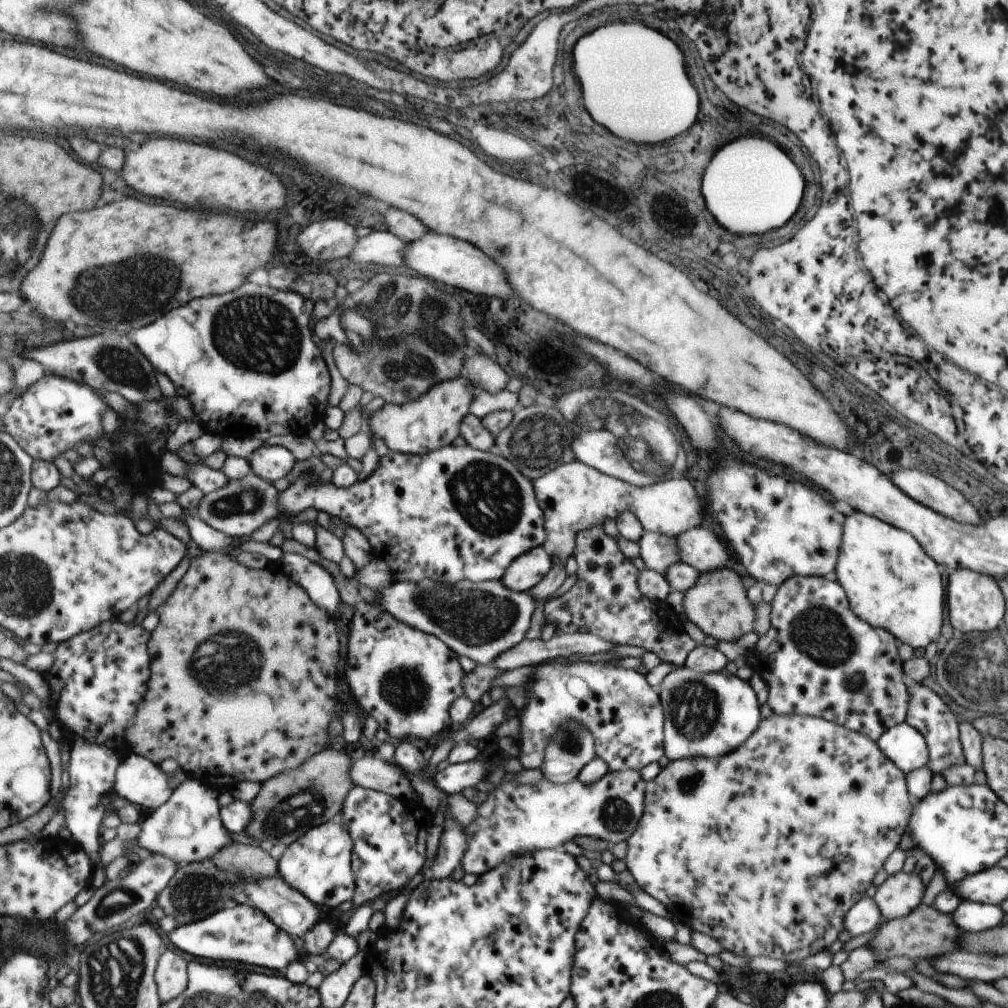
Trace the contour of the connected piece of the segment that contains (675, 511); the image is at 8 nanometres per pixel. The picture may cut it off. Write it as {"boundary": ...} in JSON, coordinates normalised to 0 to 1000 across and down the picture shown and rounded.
{"boundary":[[[567,457],[556,460],[540,470],[531,477],[533,497],[540,505],[542,513],[542,530],[545,531],[544,537],[550,540],[547,553],[554,554],[558,558],[558,562],[562,562],[562,558],[565,552],[568,552],[568,546],[571,544],[571,532],[576,526],[581,524],[589,524],[589,522],[598,522],[601,516],[610,516],[613,510],[617,508],[627,508],[634,514],[635,520],[643,526],[643,528],[651,528],[653,530],[661,530],[661,532],[673,532],[681,526],[690,524],[697,518],[698,510],[694,514],[694,498],[692,492],[687,484],[687,480],[681,474],[665,474],[658,476],[647,482],[639,482],[639,484],[631,484],[623,478],[603,472],[591,464],[587,464],[575,457]]]}

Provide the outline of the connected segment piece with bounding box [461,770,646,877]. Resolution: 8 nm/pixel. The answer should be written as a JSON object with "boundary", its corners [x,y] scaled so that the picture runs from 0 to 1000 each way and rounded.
{"boundary":[[[631,764],[616,766],[603,765],[603,768],[601,768],[599,772],[595,773],[593,776],[589,776],[589,778],[580,778],[575,776],[572,772],[560,778],[549,777],[542,773],[536,774],[534,778],[518,778],[518,780],[514,780],[512,777],[497,778],[490,786],[484,788],[484,792],[482,792],[476,800],[473,800],[474,812],[468,813],[468,817],[460,819],[460,825],[464,827],[464,829],[462,829],[462,831],[464,831],[464,841],[462,841],[464,845],[460,845],[460,851],[458,851],[457,855],[458,861],[460,861],[460,865],[472,867],[472,869],[475,870],[477,867],[484,866],[485,863],[492,861],[492,859],[496,859],[498,855],[502,855],[506,849],[514,849],[514,847],[518,847],[518,845],[530,845],[530,843],[556,842],[557,838],[562,837],[562,835],[565,835],[565,833],[569,834],[571,829],[595,831],[595,833],[604,835],[605,839],[613,835],[619,835],[619,833],[623,834],[630,826],[630,823],[635,821],[636,812],[640,808],[640,782],[641,775],[637,772],[636,767]]]}

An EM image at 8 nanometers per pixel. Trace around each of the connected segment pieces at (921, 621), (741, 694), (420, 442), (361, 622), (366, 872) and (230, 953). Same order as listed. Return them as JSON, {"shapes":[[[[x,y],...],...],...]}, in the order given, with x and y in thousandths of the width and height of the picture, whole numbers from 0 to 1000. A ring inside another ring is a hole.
{"shapes":[[[[853,507],[839,512],[829,573],[838,583],[845,605],[866,622],[883,626],[906,644],[927,637],[937,619],[933,571],[929,557],[902,528]]],[[[679,660],[658,674],[654,688],[661,709],[661,750],[666,754],[720,750],[738,739],[756,715],[746,681],[732,671],[720,671],[720,666],[696,668]]],[[[462,373],[438,377],[429,383],[423,391],[403,401],[382,401],[371,408],[362,426],[369,435],[379,437],[394,449],[421,451],[447,441],[457,432],[457,419],[467,409],[470,397],[470,383]]],[[[357,593],[351,601],[351,609],[345,630],[345,661],[343,678],[349,694],[359,702],[372,720],[383,724],[387,731],[404,734],[408,731],[426,734],[430,730],[445,724],[446,700],[450,694],[460,689],[458,673],[460,667],[454,659],[454,651],[434,631],[422,628],[395,617],[394,613]]],[[[351,779],[343,790],[339,807],[343,823],[351,835],[348,861],[353,881],[348,893],[349,901],[339,914],[336,923],[341,922],[348,907],[359,897],[399,883],[417,865],[423,853],[421,821],[417,821],[409,806],[405,806],[393,791]]],[[[245,897],[222,902],[208,911],[180,919],[168,927],[168,932],[179,942],[205,954],[242,954],[286,962],[292,954],[302,952],[294,941],[292,930],[285,923],[276,919],[261,903]]]]}

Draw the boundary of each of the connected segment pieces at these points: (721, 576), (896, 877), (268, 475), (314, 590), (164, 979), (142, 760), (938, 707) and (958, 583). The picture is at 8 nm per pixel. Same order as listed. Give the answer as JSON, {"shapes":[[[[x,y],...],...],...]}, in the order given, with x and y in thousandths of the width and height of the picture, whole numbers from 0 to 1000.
{"shapes":[[[[715,563],[708,567],[695,568],[690,579],[679,588],[678,602],[685,617],[712,636],[731,637],[738,629],[747,627],[748,605],[740,593],[740,585],[726,563]]],[[[892,864],[883,868],[865,887],[869,899],[881,914],[905,906],[915,896],[920,879],[912,865]]],[[[276,441],[261,442],[248,455],[251,468],[270,478],[284,474],[296,460],[292,448]]],[[[283,549],[275,563],[302,581],[315,601],[331,609],[331,612],[335,609],[341,596],[339,588],[333,572],[321,562],[300,550]]],[[[169,940],[163,943],[156,960],[155,970],[164,996],[180,989],[188,981],[187,956],[189,954],[187,954],[187,950],[183,950],[183,946],[177,942]]],[[[136,750],[123,762],[119,760],[117,764],[117,774],[115,774],[114,784],[121,791],[121,796],[131,796],[139,800],[145,800],[154,805],[161,802],[175,786],[175,779],[157,757],[154,757],[143,750]]],[[[905,678],[902,712],[899,712],[898,716],[917,730],[922,744],[920,761],[927,769],[935,768],[942,760],[954,760],[957,757],[956,741],[952,740],[953,728],[950,728],[950,716],[948,716],[946,708],[942,706],[942,702],[925,684],[914,678]]],[[[948,564],[940,571],[942,617],[946,625],[954,628],[982,627],[996,618],[997,593],[986,572],[962,564]]]]}

